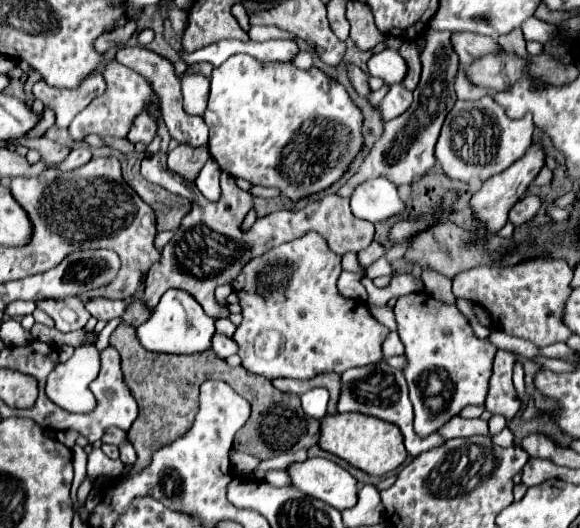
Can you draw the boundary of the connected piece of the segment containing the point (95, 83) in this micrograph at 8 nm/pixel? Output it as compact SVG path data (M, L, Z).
M100 71L88 75L76 89L60 89L50 87L46 81L38 81L32 87L32 93L36 99L40 99L44 105L54 109L56 113L56 127L68 129L72 119L98 95L104 93L104 79Z

